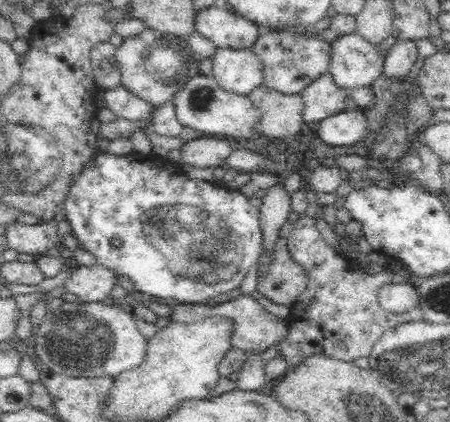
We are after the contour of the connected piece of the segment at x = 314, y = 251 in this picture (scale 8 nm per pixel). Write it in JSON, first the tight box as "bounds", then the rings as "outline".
{"bounds":[276,213,424,367],"outline":[[[301,213],[299,219],[292,222],[291,231],[285,237],[291,258],[301,264],[309,276],[305,291],[290,306],[289,331],[285,339],[276,344],[278,353],[289,367],[299,365],[305,357],[315,354],[351,361],[367,358],[383,333],[395,325],[424,319],[419,305],[402,314],[383,310],[377,300],[377,289],[398,280],[396,273],[388,268],[375,275],[365,273],[355,261],[339,255],[327,245],[315,223],[314,218]]]}

